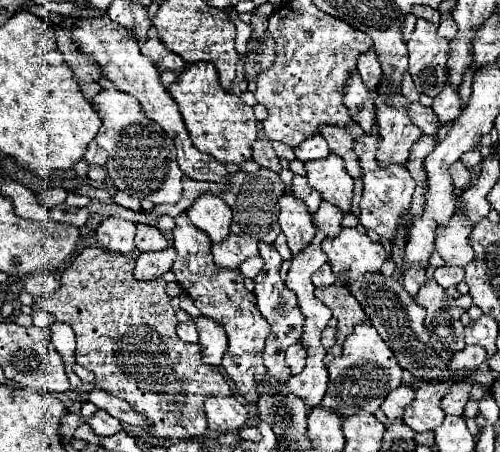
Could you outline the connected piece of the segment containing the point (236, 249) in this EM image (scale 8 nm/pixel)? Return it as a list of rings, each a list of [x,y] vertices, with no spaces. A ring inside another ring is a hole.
[[[228,234],[222,242],[212,244],[214,262],[222,268],[238,268],[246,258],[258,254],[258,242],[248,234]]]

